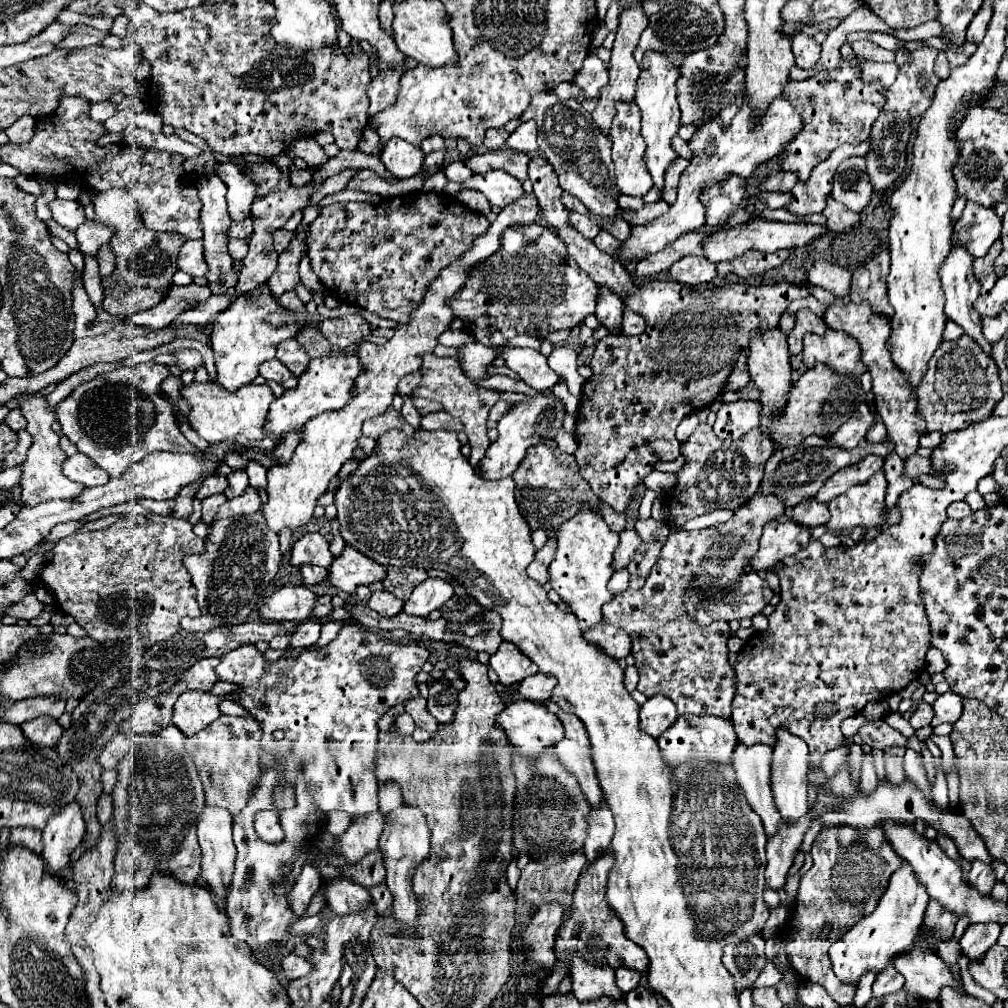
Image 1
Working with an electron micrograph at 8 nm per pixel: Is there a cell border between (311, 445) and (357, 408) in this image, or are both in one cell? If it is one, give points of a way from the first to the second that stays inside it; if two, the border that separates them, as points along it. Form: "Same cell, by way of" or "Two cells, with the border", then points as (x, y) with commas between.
Same cell, by way of (332, 423)

